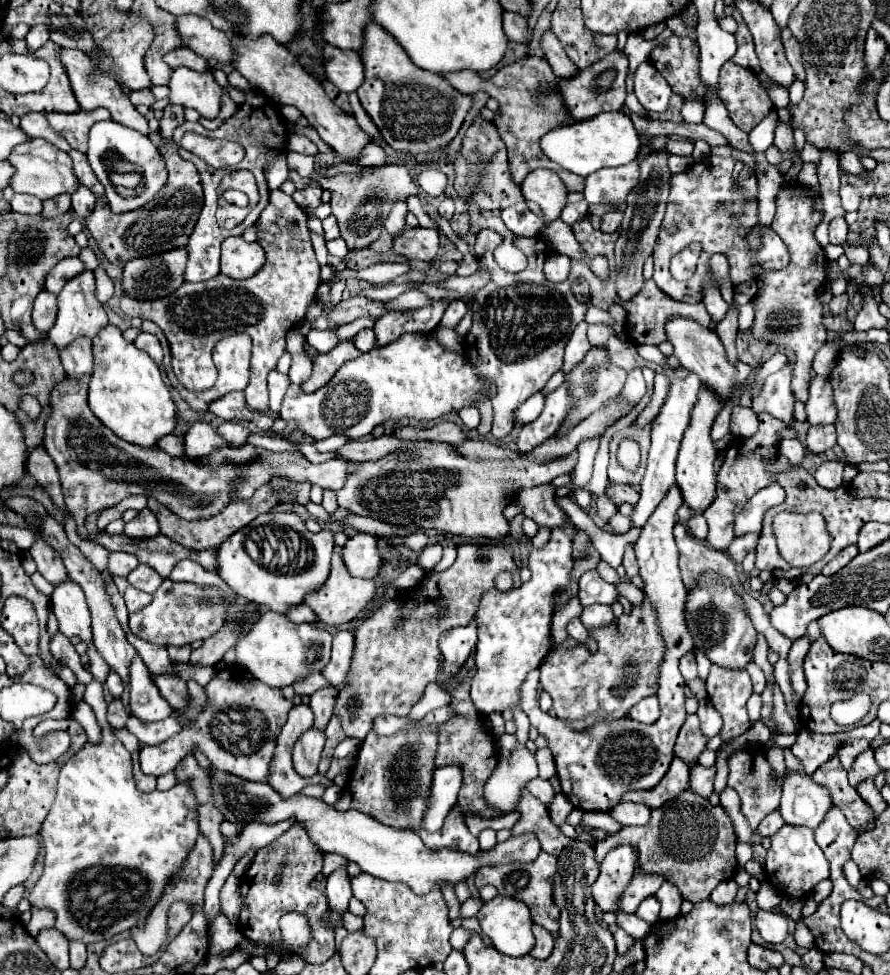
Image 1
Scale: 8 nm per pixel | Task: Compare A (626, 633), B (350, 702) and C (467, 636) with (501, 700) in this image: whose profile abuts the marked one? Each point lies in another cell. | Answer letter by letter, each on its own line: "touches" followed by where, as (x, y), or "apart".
A: touches (544, 657)
B: touches (480, 599)
C: touches (477, 634)

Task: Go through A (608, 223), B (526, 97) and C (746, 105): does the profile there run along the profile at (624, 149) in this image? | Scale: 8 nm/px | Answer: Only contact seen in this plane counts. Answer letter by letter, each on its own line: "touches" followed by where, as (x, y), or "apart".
A: apart
B: touches (550, 158)
C: apart

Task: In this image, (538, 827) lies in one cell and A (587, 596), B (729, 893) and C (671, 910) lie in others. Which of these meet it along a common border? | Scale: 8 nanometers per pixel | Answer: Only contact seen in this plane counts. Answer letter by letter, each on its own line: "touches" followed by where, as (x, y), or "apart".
A: apart
B: apart
C: apart

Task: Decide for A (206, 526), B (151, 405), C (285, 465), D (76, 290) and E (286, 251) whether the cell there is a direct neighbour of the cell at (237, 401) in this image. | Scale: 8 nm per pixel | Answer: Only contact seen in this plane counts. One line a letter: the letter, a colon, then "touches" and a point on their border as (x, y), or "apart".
A: apart
B: apart
C: apart
D: apart
E: touches (246, 401)

